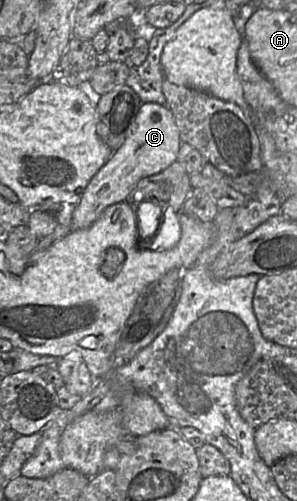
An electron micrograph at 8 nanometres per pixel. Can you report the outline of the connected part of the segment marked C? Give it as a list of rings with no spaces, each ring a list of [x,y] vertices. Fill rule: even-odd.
[[[154,102],[142,103],[133,131],[90,180],[79,203],[74,206],[71,229],[87,228],[101,216],[107,207],[127,201],[142,178],[160,173],[177,160],[181,143],[179,129],[170,108]]]

